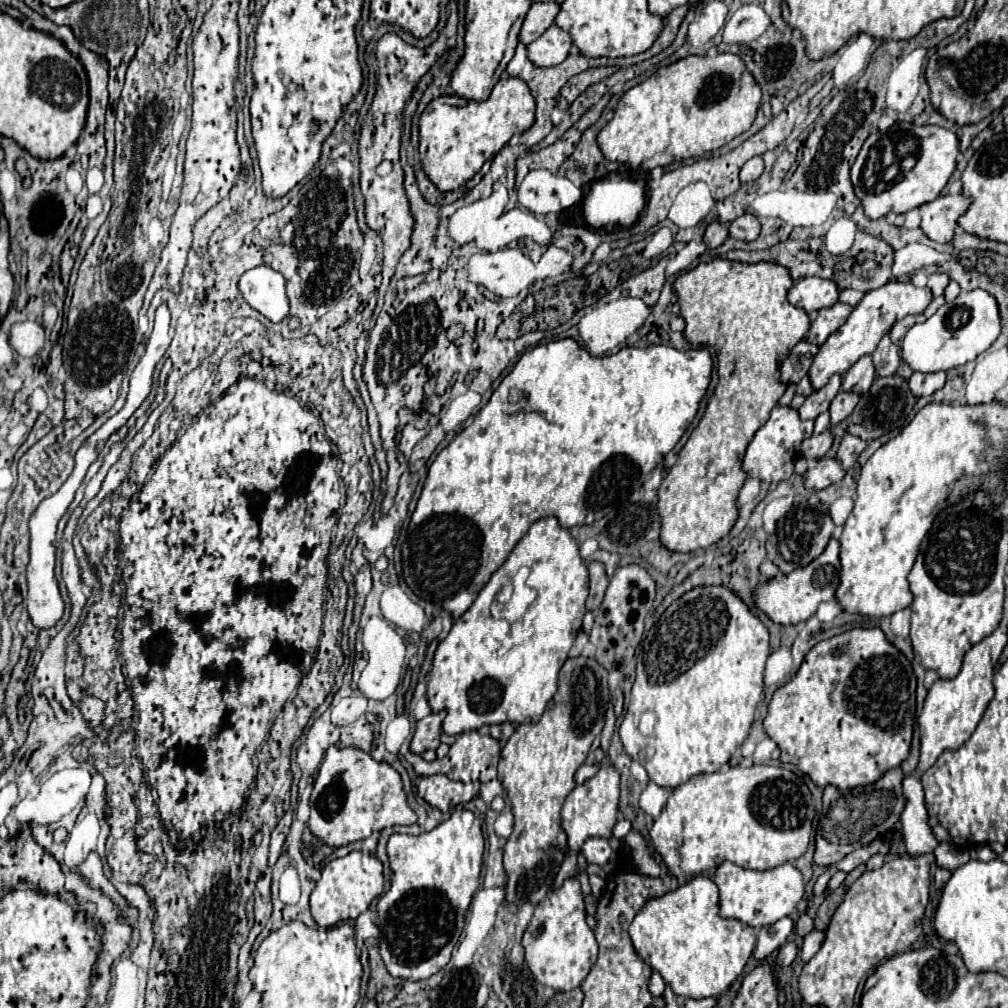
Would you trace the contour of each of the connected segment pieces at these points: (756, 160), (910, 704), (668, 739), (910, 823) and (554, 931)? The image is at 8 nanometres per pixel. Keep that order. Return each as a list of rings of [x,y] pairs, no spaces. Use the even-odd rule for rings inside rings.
[[[753,156],[743,168],[741,168],[741,182],[755,182],[765,170],[765,164],[763,164],[763,158],[761,156]]]
[[[855,628],[823,640],[809,650],[795,678],[775,690],[763,726],[781,750],[779,760],[799,768],[815,786],[831,784],[849,790],[873,784],[881,774],[901,766],[911,752],[915,728],[915,674],[911,662],[885,640],[879,628]]]
[[[703,586],[683,594],[663,612],[663,616],[651,628],[645,652],[643,656],[639,656],[629,708],[623,724],[619,726],[619,736],[625,752],[635,762],[643,764],[651,782],[663,788],[677,788],[691,776],[717,772],[729,762],[733,752],[749,734],[757,702],[763,694],[763,670],[767,656],[767,628],[729,588]]]
[[[907,776],[903,780],[903,792],[905,792],[907,804],[899,822],[901,822],[903,838],[907,836],[905,838],[907,852],[911,856],[933,852],[937,848],[937,838],[933,836],[933,830],[929,826],[929,814],[925,808],[923,788],[919,778]]]
[[[567,878],[563,886],[551,892],[537,904],[535,914],[523,934],[525,960],[533,976],[555,990],[571,990],[583,982],[597,960],[597,942],[593,930],[585,922],[585,906],[581,884],[577,878]]]

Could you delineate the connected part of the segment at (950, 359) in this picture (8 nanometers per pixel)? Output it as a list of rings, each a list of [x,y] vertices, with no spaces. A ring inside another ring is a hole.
[[[985,290],[961,292],[953,302],[943,304],[923,324],[915,324],[901,342],[901,358],[919,372],[939,372],[963,366],[983,354],[1001,334],[997,298]]]

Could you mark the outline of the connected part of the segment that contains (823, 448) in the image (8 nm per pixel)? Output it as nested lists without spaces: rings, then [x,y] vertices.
[[[825,430],[821,434],[813,434],[811,438],[807,438],[801,446],[801,454],[807,458],[807,460],[817,460],[817,458],[823,458],[829,448],[833,444],[833,434],[831,430]]]

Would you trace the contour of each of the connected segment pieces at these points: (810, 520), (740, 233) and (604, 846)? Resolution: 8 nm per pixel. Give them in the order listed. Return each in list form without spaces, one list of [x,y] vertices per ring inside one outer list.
[[[807,500],[793,504],[793,508],[777,522],[777,530],[767,540],[767,558],[773,564],[777,564],[777,568],[783,574],[789,574],[795,568],[807,566],[809,562],[813,562],[825,550],[833,530],[835,530],[835,524],[827,512],[827,504],[823,502],[811,504]]]
[[[743,214],[737,220],[733,220],[729,224],[729,234],[737,240],[745,240],[745,242],[753,242],[759,238],[761,234],[761,224],[757,220],[757,216],[753,214]]]
[[[589,838],[585,844],[583,844],[583,856],[589,864],[599,864],[603,866],[605,862],[609,862],[609,856],[611,856],[611,846],[605,838]]]

